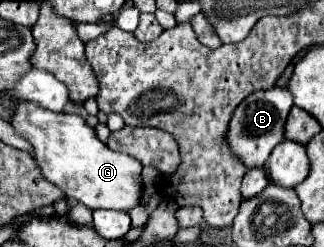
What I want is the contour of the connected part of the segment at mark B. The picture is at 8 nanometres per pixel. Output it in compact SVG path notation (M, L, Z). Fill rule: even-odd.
M273 87L267 91L255 91L253 95L245 97L229 121L225 141L229 143L229 149L241 163L245 163L247 169L263 167L269 153L277 143L283 141L283 129L285 119L289 115L289 109L293 107L293 95L287 91L287 87Z

